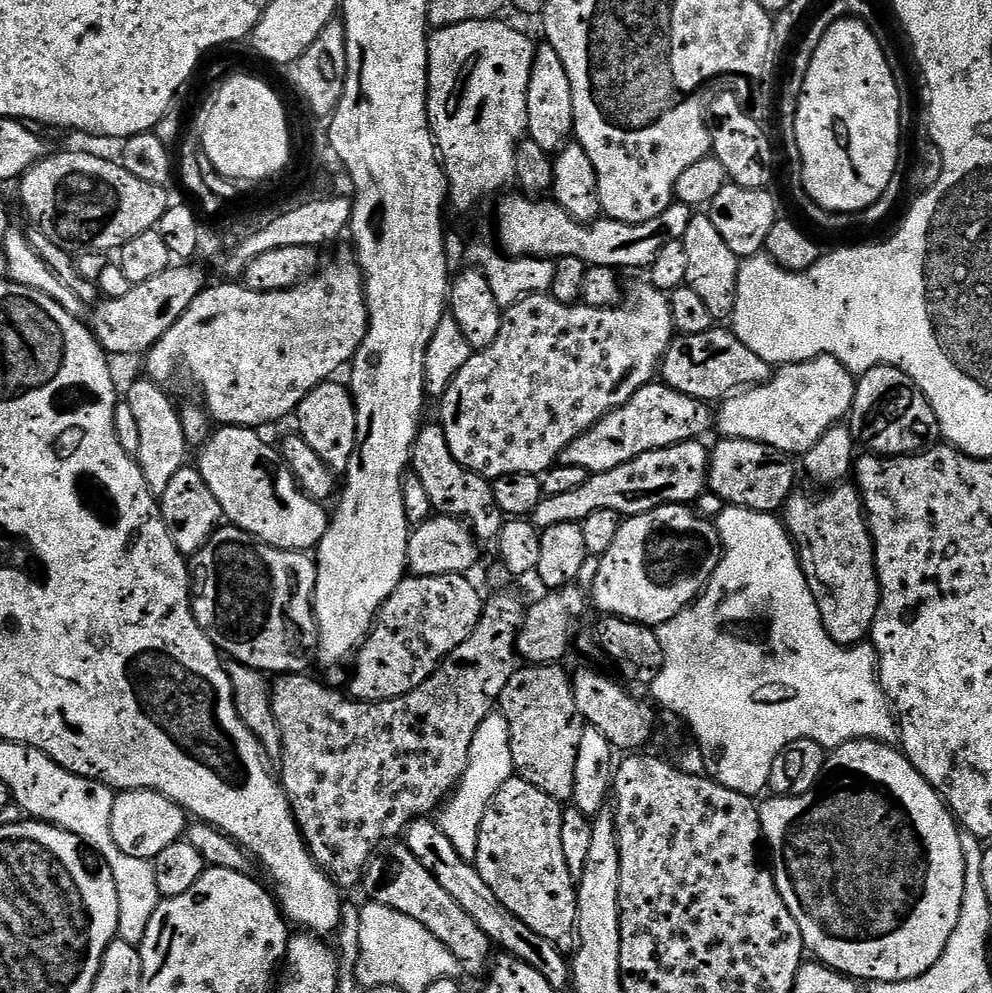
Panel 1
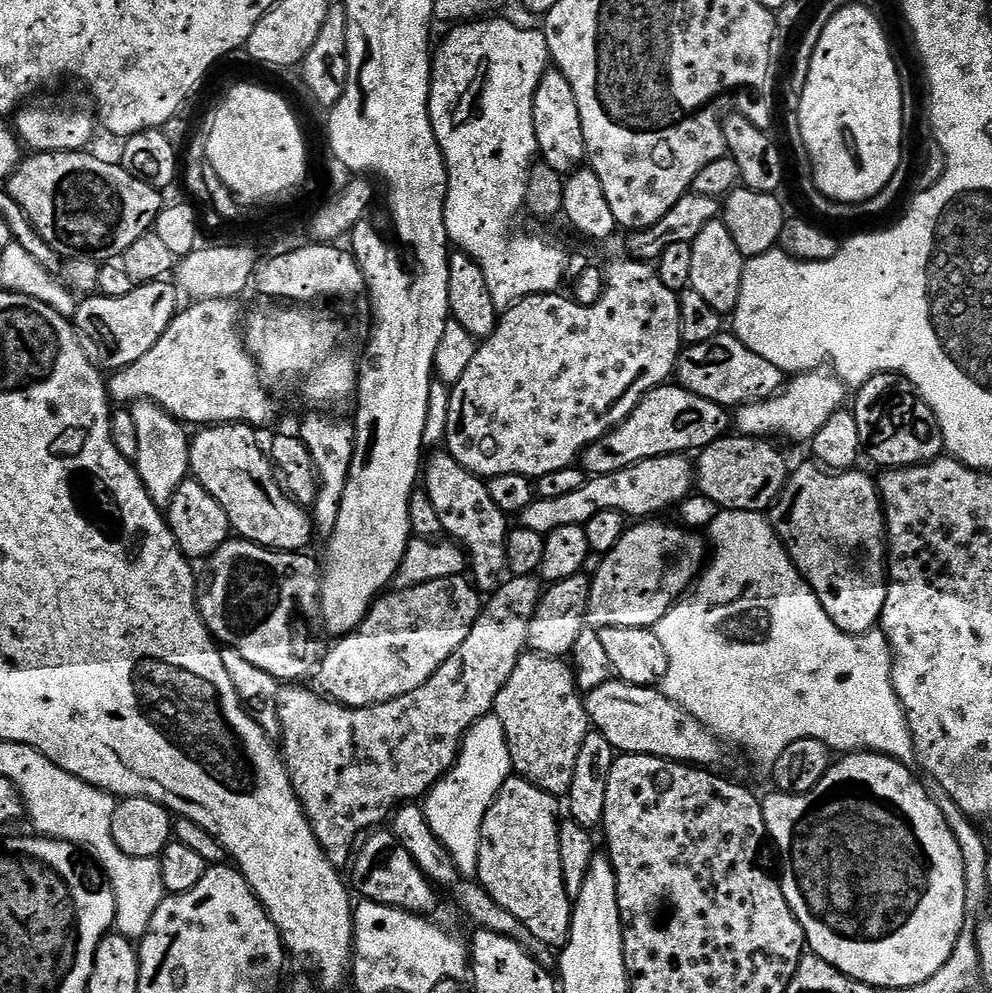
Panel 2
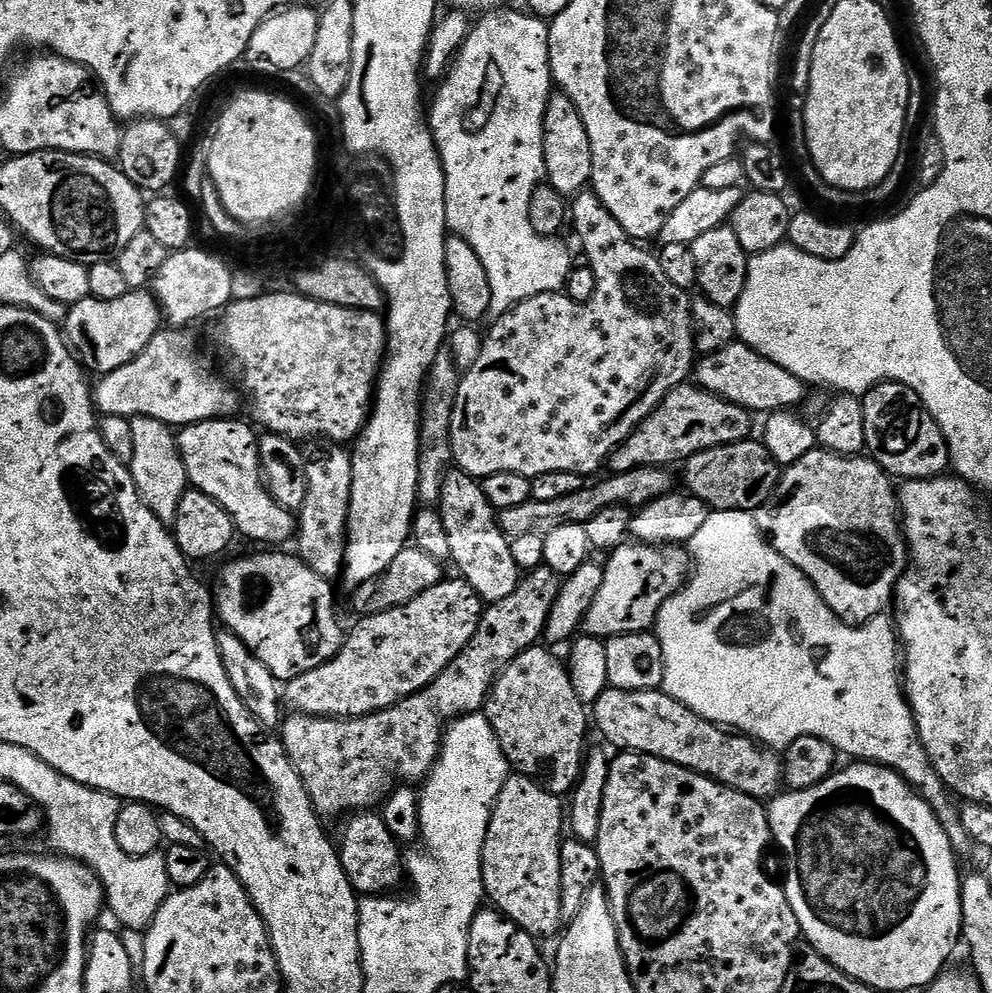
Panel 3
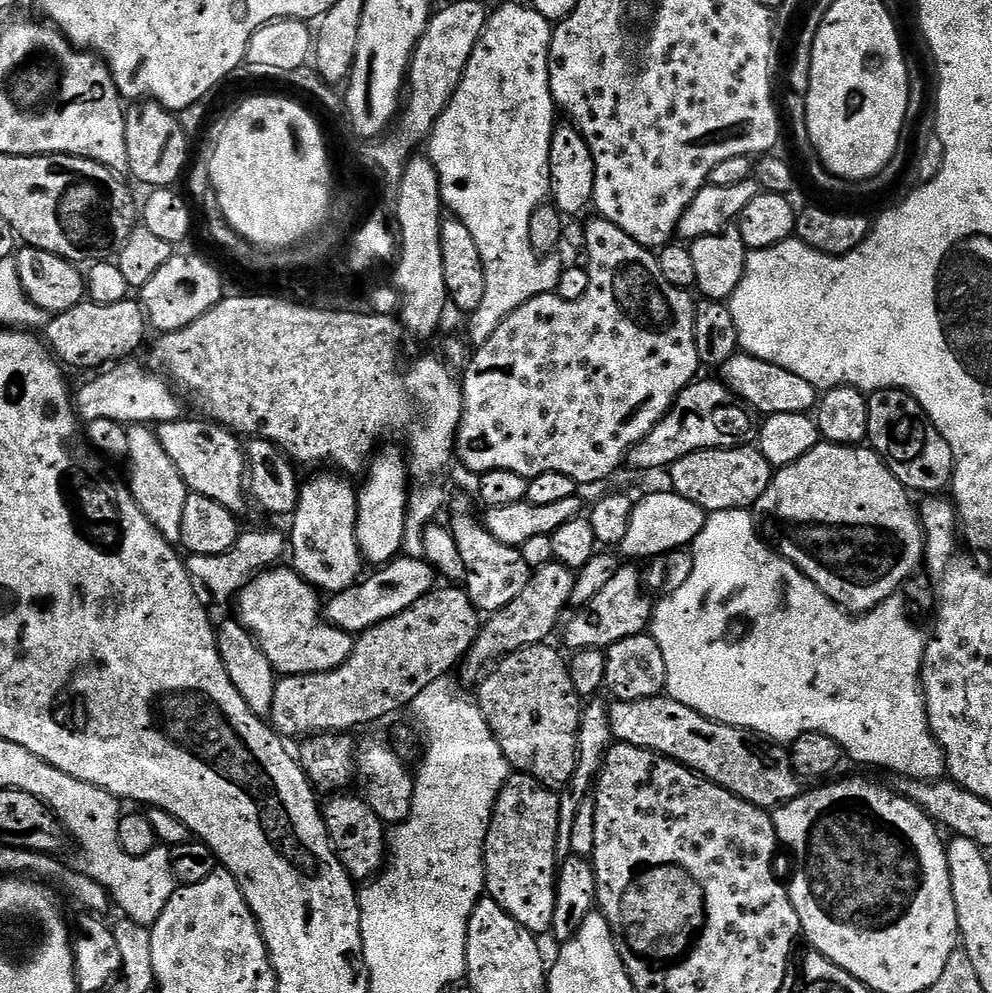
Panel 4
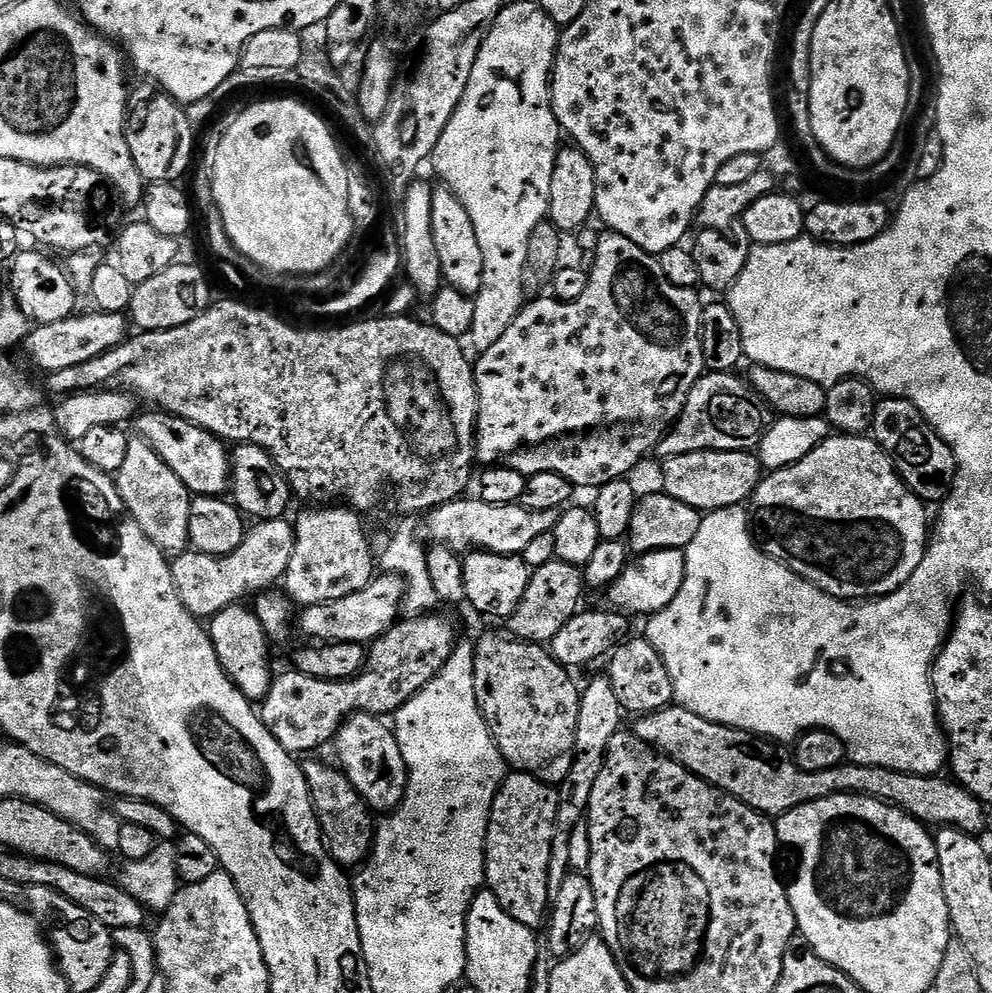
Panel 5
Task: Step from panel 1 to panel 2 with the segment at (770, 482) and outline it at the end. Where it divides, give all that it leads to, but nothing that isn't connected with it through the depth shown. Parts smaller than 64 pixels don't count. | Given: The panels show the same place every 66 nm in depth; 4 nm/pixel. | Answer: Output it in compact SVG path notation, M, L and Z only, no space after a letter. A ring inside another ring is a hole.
M729 434L715 440L710 446L699 449L700 461L697 459L694 464L694 484L698 492L710 498L711 502L725 512L767 513L776 503L790 475L790 464L784 461L783 454L771 443L775 444L771 439L759 436Z

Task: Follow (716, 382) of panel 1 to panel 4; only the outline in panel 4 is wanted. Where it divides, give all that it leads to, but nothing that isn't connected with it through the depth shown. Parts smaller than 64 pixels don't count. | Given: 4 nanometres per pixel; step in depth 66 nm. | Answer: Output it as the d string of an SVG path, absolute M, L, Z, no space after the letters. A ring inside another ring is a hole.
M737 351L735 356L731 356L725 362L718 372L719 379L726 385L732 393L739 396L749 408L756 409L757 413L763 414L765 417L776 414L804 414L811 413L818 404L818 390L810 382L806 382L806 378L801 378L799 374L790 374L790 370L786 370L782 366L774 366L770 362L766 362L757 356L749 356L747 352Z

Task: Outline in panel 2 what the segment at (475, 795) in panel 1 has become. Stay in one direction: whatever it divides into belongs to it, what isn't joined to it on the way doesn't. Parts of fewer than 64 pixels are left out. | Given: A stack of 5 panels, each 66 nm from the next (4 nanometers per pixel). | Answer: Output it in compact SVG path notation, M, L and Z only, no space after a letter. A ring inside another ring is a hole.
M494 714L482 717L475 726L464 736L464 743L460 745L460 755L456 758L450 771L444 773L443 780L438 781L433 786L423 801L422 807L426 818L430 822L430 830L446 846L446 850L454 858L456 869L459 870L461 877L472 878L476 876L478 866L478 846L480 845L480 831L482 822L494 802L494 798L500 793L500 788L513 775L514 769L510 750L506 742L506 734L502 730L502 722Z

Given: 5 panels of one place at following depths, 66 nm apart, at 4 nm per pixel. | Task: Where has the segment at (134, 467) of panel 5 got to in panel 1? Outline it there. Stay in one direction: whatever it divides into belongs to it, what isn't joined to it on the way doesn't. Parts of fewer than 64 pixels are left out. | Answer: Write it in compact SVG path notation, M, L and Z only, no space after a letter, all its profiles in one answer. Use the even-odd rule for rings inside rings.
M141 378L129 386L126 396L126 402L130 406L130 411L134 413L138 426L138 454L135 457L146 478L146 486L157 498L166 490L166 486L170 486L174 474L178 474L178 470L186 467L187 460L184 459L190 452L190 445L186 442L186 436L182 434L180 408L164 392L167 391L161 385L150 379Z

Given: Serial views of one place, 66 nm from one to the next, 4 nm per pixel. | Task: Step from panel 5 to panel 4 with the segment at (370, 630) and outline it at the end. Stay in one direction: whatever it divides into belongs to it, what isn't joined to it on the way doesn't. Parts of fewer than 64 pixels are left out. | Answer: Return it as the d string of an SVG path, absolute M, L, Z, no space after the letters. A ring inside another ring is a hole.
M403 555L383 566L377 567L373 576L365 575L355 588L348 588L344 592L337 592L332 600L323 605L324 619L328 623L341 628L344 632L359 634L367 628L378 626L378 622L386 622L386 618L394 618L394 614L402 614L418 598L437 587L438 577L423 558L413 558Z

